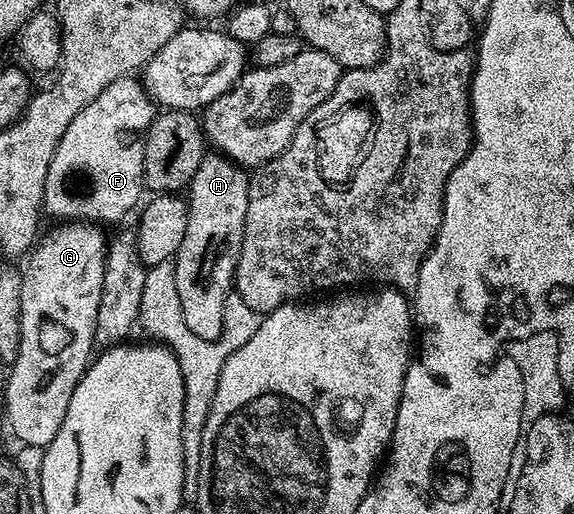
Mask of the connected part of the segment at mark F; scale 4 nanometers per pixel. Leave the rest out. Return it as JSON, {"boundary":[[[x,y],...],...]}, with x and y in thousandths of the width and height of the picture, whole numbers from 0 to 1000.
{"boundary":[[[223,146],[195,160],[195,167],[181,167],[181,175],[174,175],[174,183],[167,183],[167,191],[160,191],[132,230],[125,230],[118,253],[111,253],[111,268],[105,268],[98,284],[98,300],[91,300],[84,346],[77,346],[73,401],[78,418],[96,420],[92,426],[101,432],[169,432],[186,440],[216,426],[233,403],[239,407],[251,375],[251,284],[237,274],[253,259],[270,224],[272,204],[254,181],[254,165],[246,154]]]}

